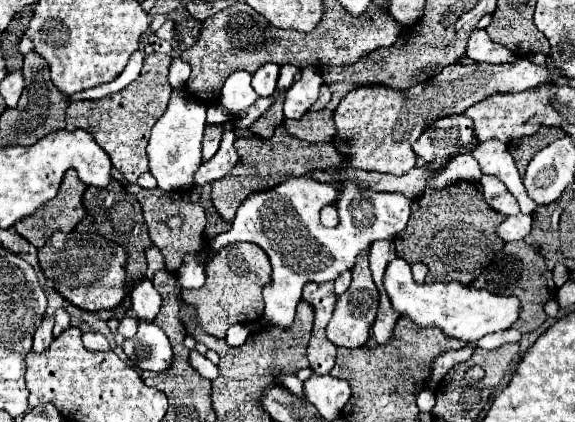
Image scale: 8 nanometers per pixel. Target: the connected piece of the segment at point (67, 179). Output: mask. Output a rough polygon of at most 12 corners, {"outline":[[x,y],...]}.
{"outline":[[74,170],[46,206],[16,222],[40,248],[52,232],[70,232],[86,216]]}

